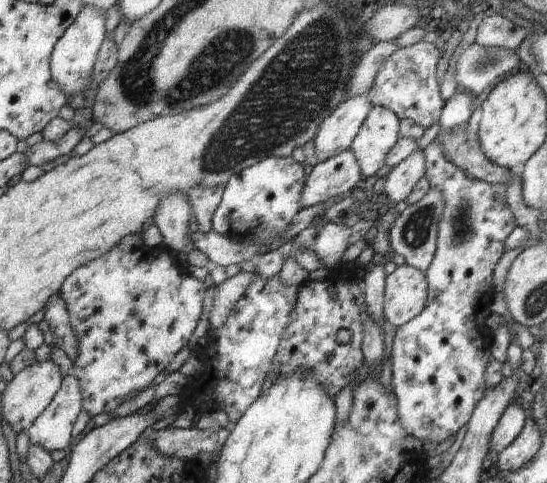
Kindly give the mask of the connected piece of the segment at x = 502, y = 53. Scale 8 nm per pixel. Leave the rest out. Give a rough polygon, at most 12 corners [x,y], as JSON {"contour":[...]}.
{"contour":[[474,42],[458,57],[457,91],[476,97],[518,68],[518,49]]}

